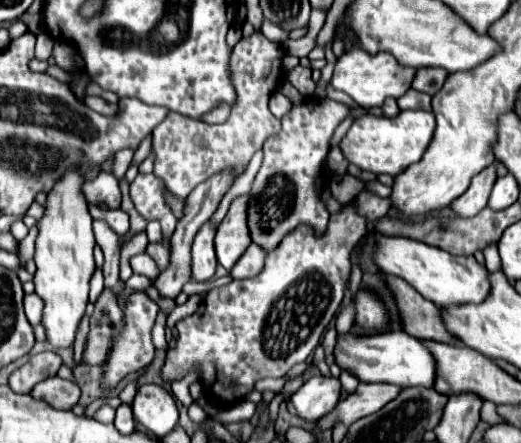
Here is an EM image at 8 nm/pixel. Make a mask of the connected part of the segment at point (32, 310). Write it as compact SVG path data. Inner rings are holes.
M36 293L24 297L24 311L26 311L26 317L28 317L28 321L32 325L42 323L42 309L44 309L44 305L42 305L42 301L40 301L40 297Z

